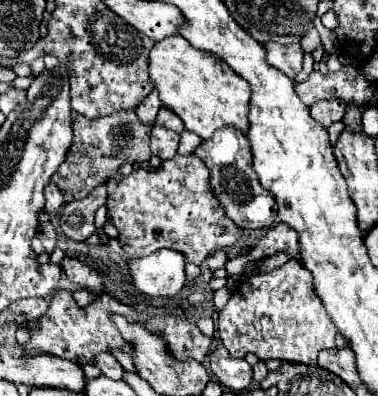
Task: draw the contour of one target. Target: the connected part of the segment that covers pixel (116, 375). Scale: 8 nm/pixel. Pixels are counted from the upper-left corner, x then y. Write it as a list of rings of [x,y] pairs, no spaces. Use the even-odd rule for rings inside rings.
[[[102,352],[98,358],[94,358],[92,364],[94,364],[96,368],[100,368],[102,374],[106,374],[106,376],[112,378],[112,380],[120,380],[122,374],[124,374],[122,366],[116,362],[116,358],[114,358],[110,352]]]

